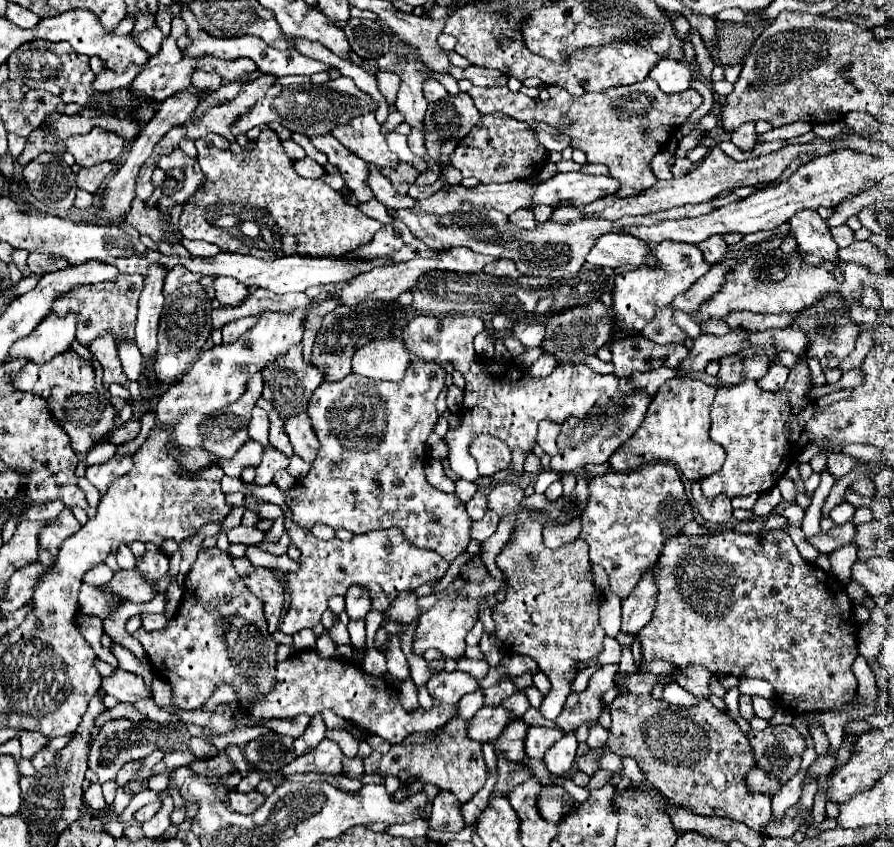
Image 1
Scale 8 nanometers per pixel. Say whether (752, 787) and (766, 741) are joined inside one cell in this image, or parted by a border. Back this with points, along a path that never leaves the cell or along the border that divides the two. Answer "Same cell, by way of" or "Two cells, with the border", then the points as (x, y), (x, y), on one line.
Two cells, with the border (756, 765), (758, 767), (763, 767), (765, 770), (767, 770), (769, 774), (775, 775), (781, 782), (784, 783)

